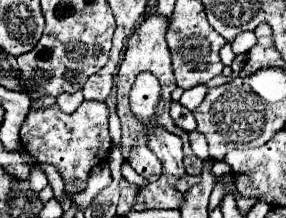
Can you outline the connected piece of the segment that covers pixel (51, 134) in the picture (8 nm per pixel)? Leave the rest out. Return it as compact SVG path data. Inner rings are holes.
M84 101L80 109L76 109L72 115L62 113L58 105L50 105L48 109L32 109L26 117L26 121L20 127L20 141L22 147L38 161L38 163L50 163L60 173L62 179L68 183L68 193L80 193L86 189L86 179L92 171L92 167L102 165L104 159L108 159L110 153L110 135L108 135L108 107L100 101Z

